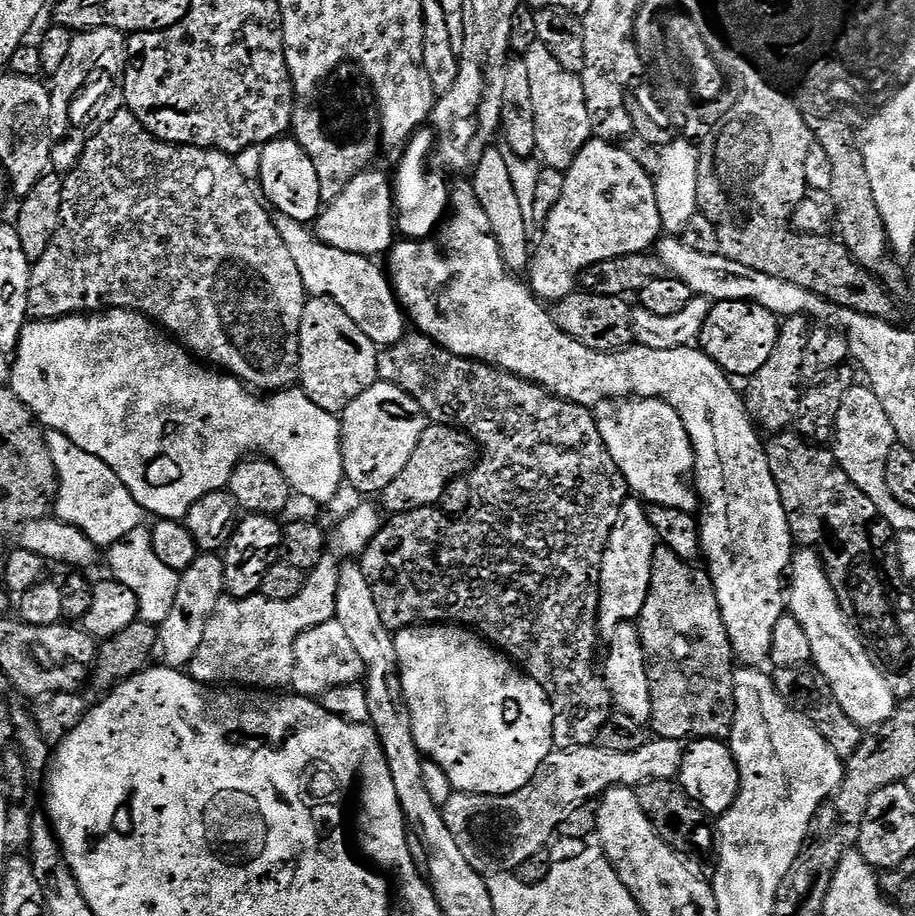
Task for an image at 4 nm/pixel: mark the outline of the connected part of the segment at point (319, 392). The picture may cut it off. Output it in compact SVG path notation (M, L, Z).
M313 296L305 303L300 323L298 384L310 398L310 402L314 402L314 406L333 414L343 413L344 408L350 406L354 398L358 398L358 394L362 394L371 384L377 383L379 357L378 345L366 338L362 330L358 330L358 326L352 321L350 314L342 310L342 306L338 306L327 296Z

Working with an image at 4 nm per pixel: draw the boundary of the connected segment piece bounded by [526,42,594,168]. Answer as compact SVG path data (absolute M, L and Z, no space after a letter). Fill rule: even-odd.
M539 42L526 55L526 70L530 70L530 91L536 99L536 151L541 157L548 156L546 164L549 168L556 164L567 166L594 136L586 98L580 100L584 81L577 73L558 66L558 58L554 58L546 45ZM560 88L564 88L564 92L572 92L572 96L567 95L568 100L552 100L552 108L548 108L548 92L560 92ZM552 132L560 132L560 136L552 136Z

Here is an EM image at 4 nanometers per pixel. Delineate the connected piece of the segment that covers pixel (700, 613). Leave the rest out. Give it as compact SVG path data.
M657 546L649 594L638 617L650 682L649 725L664 740L724 740L734 722L732 643L722 622L712 578L703 567L695 567L667 546Z

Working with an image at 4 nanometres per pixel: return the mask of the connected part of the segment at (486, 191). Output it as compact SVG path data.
M488 148L480 158L478 156L474 164L476 173L470 177L470 183L472 189L476 191L482 210L486 210L486 218L490 218L492 233L500 247L504 264L510 270L517 270L516 268L524 270L530 263L530 237L526 234L521 204L518 203L517 195L514 194L514 185L510 180L509 157L501 152L496 148Z

